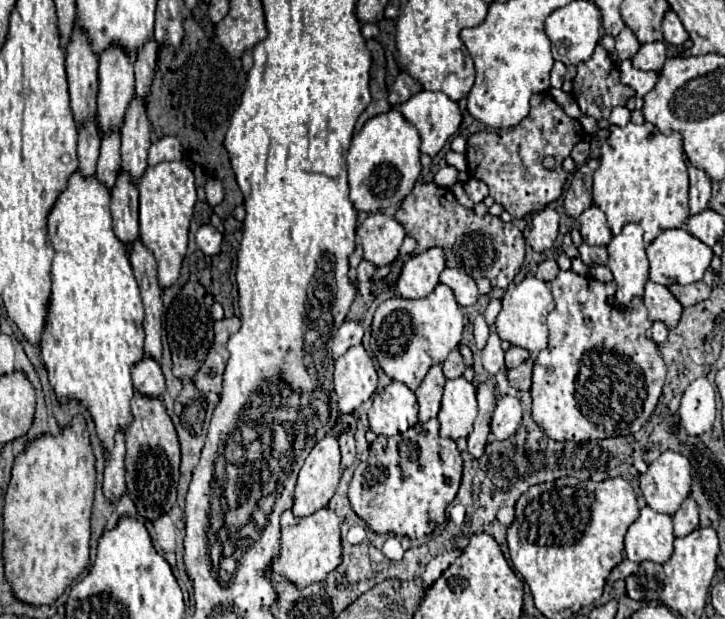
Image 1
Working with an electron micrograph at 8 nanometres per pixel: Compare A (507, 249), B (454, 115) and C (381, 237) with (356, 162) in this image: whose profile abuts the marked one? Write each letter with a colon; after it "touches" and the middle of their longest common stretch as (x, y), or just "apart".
A: touches (408, 193)
B: touches (414, 126)
C: touches (374, 211)

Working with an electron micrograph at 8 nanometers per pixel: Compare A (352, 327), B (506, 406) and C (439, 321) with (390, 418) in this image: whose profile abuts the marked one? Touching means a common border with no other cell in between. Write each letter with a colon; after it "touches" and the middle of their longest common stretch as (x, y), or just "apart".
A: apart
B: apart
C: touches (404, 383)

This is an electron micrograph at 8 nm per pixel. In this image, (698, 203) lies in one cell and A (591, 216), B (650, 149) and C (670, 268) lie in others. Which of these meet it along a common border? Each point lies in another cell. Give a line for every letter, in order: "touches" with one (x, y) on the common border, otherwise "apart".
A: apart
B: touches (689, 186)
C: apart

